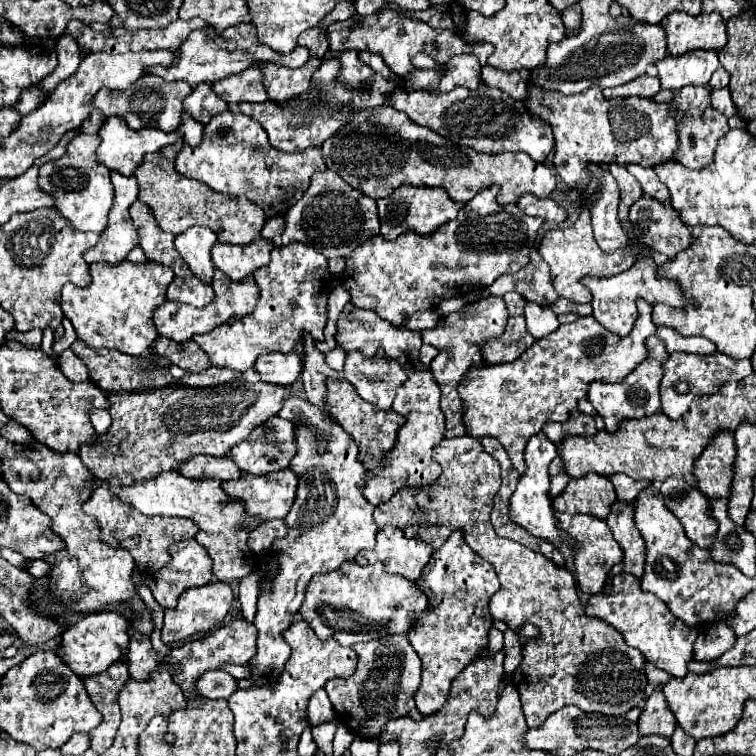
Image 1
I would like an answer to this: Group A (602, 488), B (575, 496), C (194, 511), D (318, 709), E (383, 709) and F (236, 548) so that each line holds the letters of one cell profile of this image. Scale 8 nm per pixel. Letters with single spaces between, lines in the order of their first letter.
A B
C F
D
E

